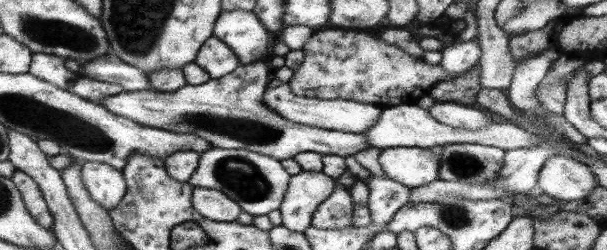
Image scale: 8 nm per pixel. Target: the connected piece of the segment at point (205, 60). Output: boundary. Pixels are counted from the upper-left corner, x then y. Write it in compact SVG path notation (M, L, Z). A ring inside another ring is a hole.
M209 37L203 43L194 63L203 68L211 79L231 74L240 65L237 54L221 39L215 37Z

